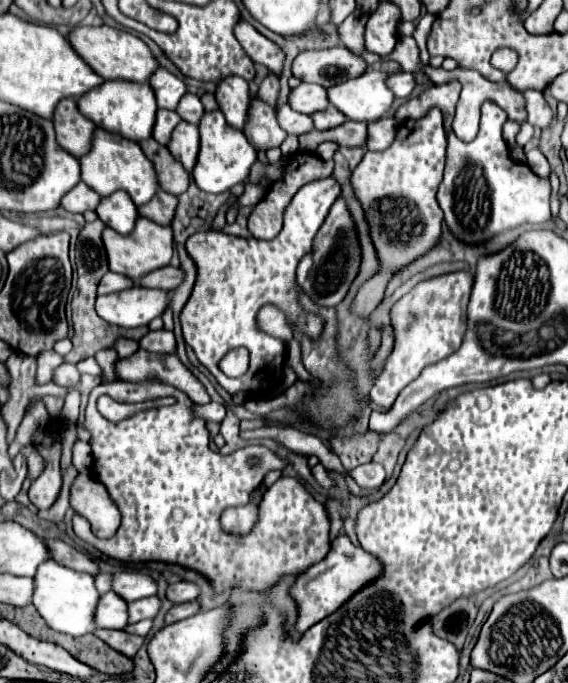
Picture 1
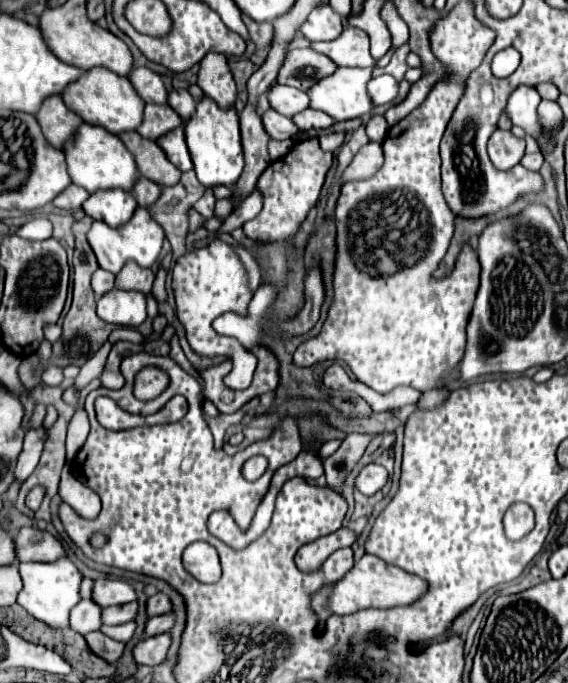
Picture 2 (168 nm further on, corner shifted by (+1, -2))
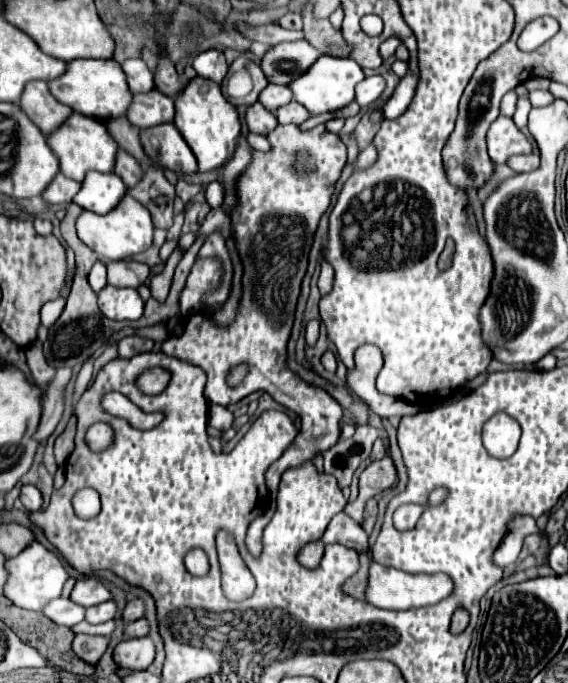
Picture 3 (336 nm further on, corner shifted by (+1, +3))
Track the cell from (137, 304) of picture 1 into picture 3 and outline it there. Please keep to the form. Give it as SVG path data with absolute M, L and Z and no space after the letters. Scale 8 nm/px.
M106 285L98 293L98 307L100 311L116 321L136 321L144 313L144 301L140 299L136 289L120 289Z

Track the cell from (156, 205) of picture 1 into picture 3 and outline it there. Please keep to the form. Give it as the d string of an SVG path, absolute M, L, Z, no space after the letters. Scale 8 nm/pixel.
M120 149L120 153L116 153L114 171L126 183L126 187L134 187L140 181L140 177L142 177L140 163L130 153L126 153L124 149Z

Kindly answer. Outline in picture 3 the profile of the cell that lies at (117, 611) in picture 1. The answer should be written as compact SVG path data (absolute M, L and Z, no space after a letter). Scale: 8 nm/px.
M68 581L66 583L66 593L64 593L64 597L58 597L56 601L50 601L44 609L42 609L42 615L44 617L48 617L50 621L54 621L54 623L58 623L58 625L64 625L64 627L72 627L72 625L76 625L76 623L80 623L80 621L84 621L84 607L80 607L80 605L76 605L76 603L72 603L70 601L70 587L72 583Z

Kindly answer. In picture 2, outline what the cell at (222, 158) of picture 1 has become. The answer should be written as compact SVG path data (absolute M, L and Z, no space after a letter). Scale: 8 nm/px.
M204 96L196 106L196 114L188 122L184 122L184 130L186 130L186 144L200 184L204 184L206 188L214 188L220 184L234 186L244 168L236 110L222 110L212 98Z

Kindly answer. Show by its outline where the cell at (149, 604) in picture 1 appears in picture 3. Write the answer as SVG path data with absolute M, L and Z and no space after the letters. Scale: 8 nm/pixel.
M106 601L106 603L100 603L100 605L88 607L86 609L86 621L88 623L104 623L104 621L114 619L114 613L116 613L116 603Z

